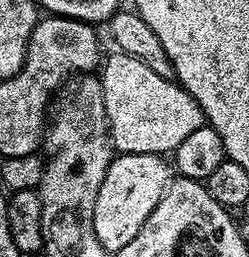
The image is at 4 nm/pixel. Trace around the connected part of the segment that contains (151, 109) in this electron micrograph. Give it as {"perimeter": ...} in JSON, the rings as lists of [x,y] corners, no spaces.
{"perimeter":[[[113,53],[103,61],[98,79],[104,86],[108,131],[117,153],[172,154],[193,130],[205,127],[204,111],[175,79],[154,74],[146,62],[130,54]]]}

